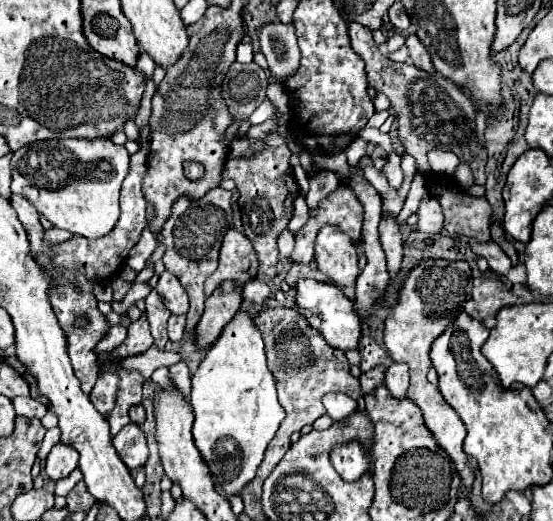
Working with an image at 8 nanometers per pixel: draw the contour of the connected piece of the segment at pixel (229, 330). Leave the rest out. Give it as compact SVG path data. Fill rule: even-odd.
M239 309L223 327L219 339L207 349L191 383L195 445L223 489L227 493L241 493L243 485L255 477L263 453L285 417L277 401L275 379L265 363L261 331L247 311Z

